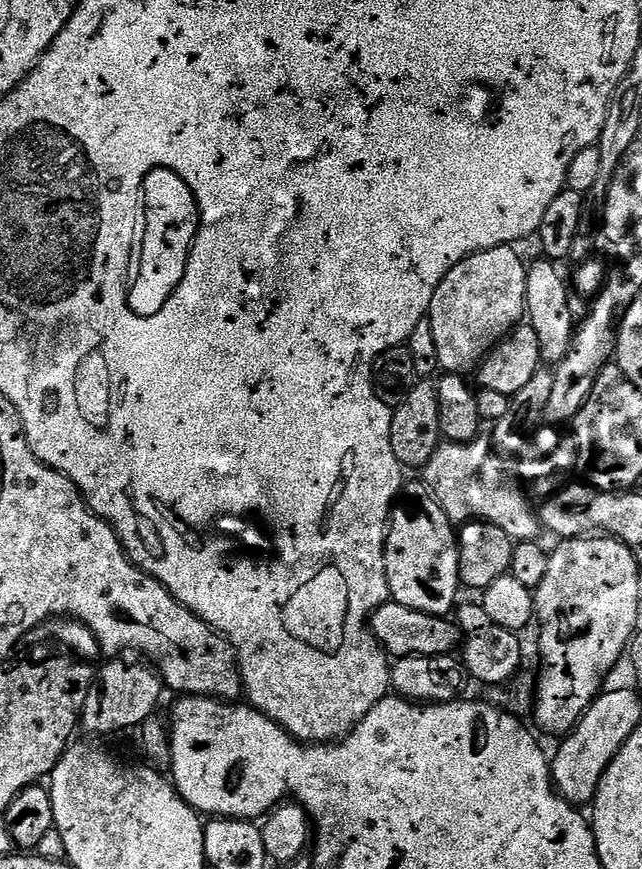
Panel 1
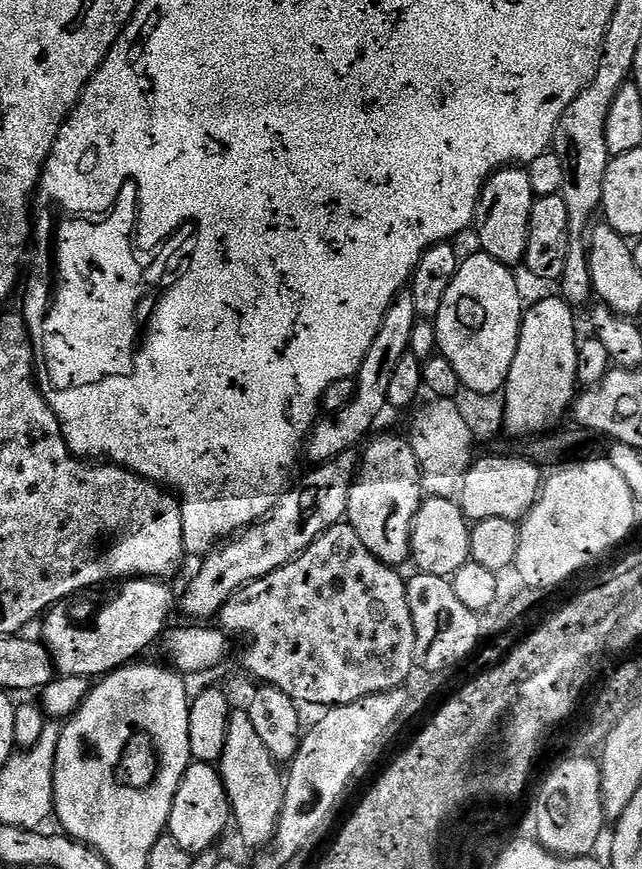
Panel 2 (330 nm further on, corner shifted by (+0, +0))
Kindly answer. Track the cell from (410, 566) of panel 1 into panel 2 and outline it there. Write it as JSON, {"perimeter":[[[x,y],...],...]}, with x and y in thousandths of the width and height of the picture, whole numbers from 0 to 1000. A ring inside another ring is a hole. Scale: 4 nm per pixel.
{"perimeter":[[[623,502],[579,504],[567,518],[567,525],[564,520],[558,529],[558,551],[545,564],[539,598],[583,642],[623,651],[642,639],[642,602],[664,571],[654,533],[631,503],[629,506]]]}

